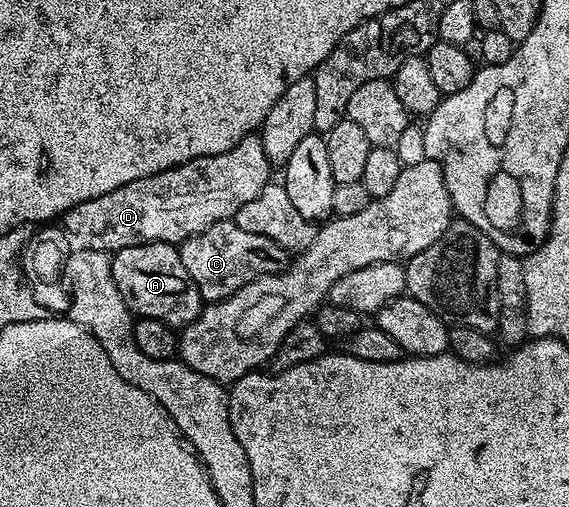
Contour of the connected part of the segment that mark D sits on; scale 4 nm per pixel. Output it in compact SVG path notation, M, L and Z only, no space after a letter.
M258 135L244 137L234 147L230 147L230 151L222 151L222 155L195 157L186 163L174 166L172 169L167 169L161 173L155 173L154 175L146 175L146 179L134 179L134 183L126 183L126 187L118 187L118 191L110 191L106 195L98 195L98 199L90 199L86 203L82 203L64 214L62 224L68 228L64 229L66 230L67 236L70 238L71 244L75 246L77 250L94 249L96 251L111 254L117 249L125 249L127 245L141 245L147 241L164 241L167 245L179 246L180 242L185 241L188 237L206 231L206 227L210 227L219 221L235 218L238 207L242 207L242 203L250 203L250 199L254 199L254 195L258 195L258 191L262 191L262 187L269 185L271 177L268 176L270 176L271 173L274 173L274 166L266 159L266 151L262 147L262 139Z

